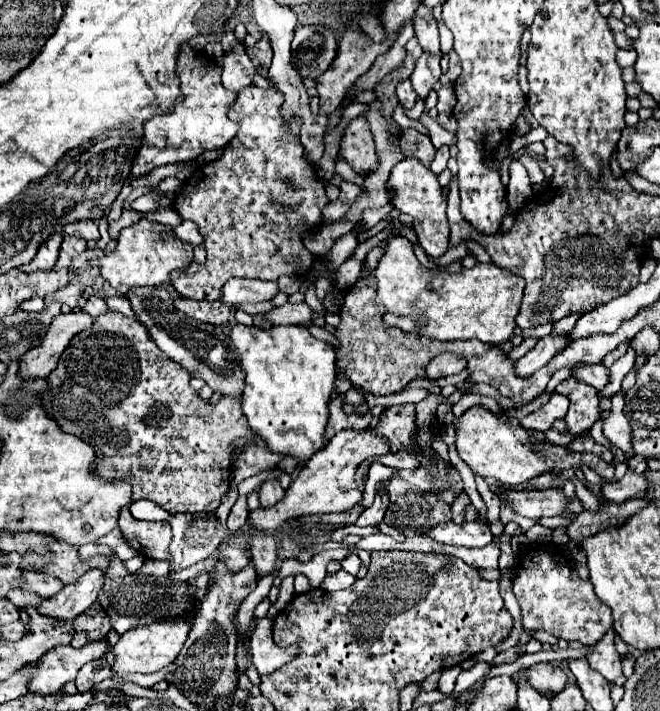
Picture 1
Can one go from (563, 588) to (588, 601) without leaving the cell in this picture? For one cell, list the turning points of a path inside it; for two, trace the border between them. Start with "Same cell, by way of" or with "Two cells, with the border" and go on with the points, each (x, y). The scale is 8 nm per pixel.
Same cell, by way of (578, 596)

